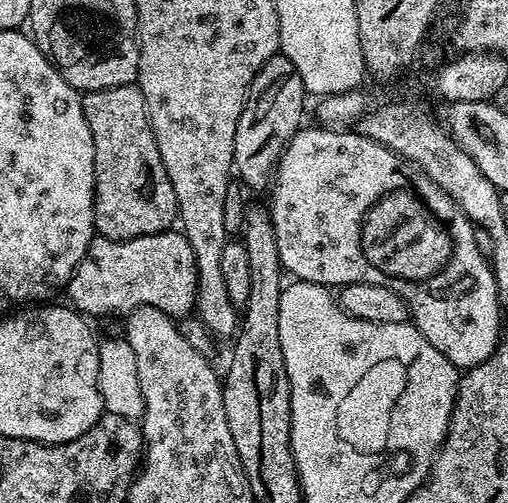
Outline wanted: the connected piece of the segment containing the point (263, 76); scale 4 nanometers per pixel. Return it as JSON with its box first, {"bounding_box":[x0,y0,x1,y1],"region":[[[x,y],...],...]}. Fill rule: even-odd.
{"bounding_box":[233,54,307,192],"region":[[[283,54],[270,58],[255,74],[249,87],[249,97],[245,99],[243,114],[239,114],[239,126],[235,126],[235,150],[233,151],[233,167],[236,175],[241,175],[240,183],[253,192],[261,192],[273,183],[273,173],[285,147],[291,142],[293,135],[303,126],[301,120],[305,116],[305,99],[307,93],[303,86],[303,78],[299,78],[299,70]]]}

